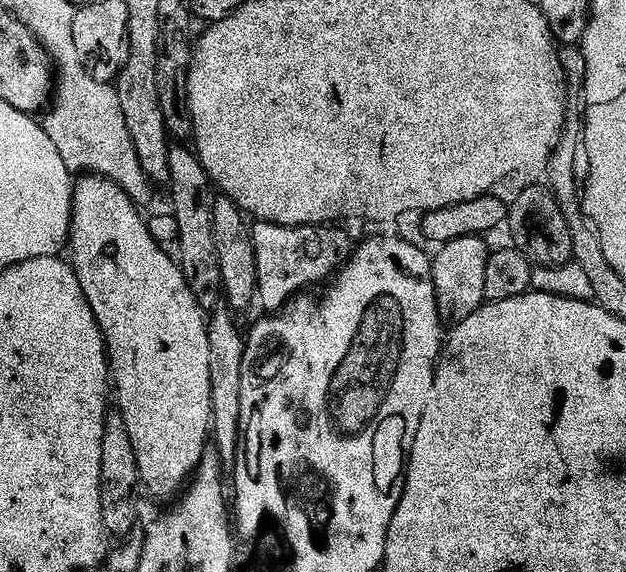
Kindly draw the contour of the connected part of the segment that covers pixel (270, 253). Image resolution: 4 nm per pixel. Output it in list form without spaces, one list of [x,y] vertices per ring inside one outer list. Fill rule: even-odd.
[[[272,222],[254,223],[250,231],[256,254],[258,301],[267,312],[279,312],[298,290],[314,282],[326,283],[334,279],[334,266],[347,256],[348,243],[343,234],[322,231],[318,226],[278,226]],[[327,278],[327,279],[326,279]]]

